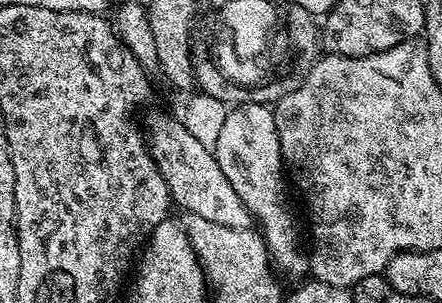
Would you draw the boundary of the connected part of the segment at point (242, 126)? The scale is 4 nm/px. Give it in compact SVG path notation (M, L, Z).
M263 103L234 105L223 121L218 143L212 152L223 176L231 180L231 188L235 188L239 200L247 204L252 221L265 239L265 247L269 249L274 267L282 275L306 273L309 270L309 259L306 251L301 251L297 243L297 222L285 203L287 167L281 160L279 132L275 128L273 110Z

